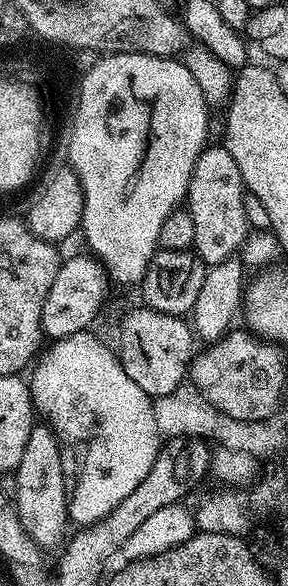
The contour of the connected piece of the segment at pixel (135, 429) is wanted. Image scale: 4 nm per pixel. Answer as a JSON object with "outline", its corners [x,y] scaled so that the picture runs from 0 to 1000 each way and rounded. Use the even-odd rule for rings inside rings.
{"outline":[[[292,565],[257,568],[236,575],[201,577],[201,580],[181,587],[191,590],[184,590],[163,604],[153,601],[146,608],[118,618],[115,631],[122,630],[122,638],[101,643],[108,681],[122,688],[125,700],[132,700],[139,706],[167,705],[167,708],[177,710],[170,715],[181,730],[219,768],[219,811],[233,816],[233,879],[243,894],[250,898],[260,896],[260,899],[323,896],[340,892],[344,887],[365,886],[441,845],[458,843],[458,840],[472,836],[476,828],[503,817],[503,811],[517,809],[517,800],[531,797],[535,785],[545,783],[559,765],[559,741],[545,729],[549,715],[535,708],[535,695],[528,691],[531,679],[503,667],[490,667],[490,660],[476,660],[476,654],[462,654],[462,647],[448,647],[448,640],[434,640],[427,621],[417,619],[403,597],[389,594],[389,590],[382,596],[378,590],[354,589],[323,570],[326,567]]]}

